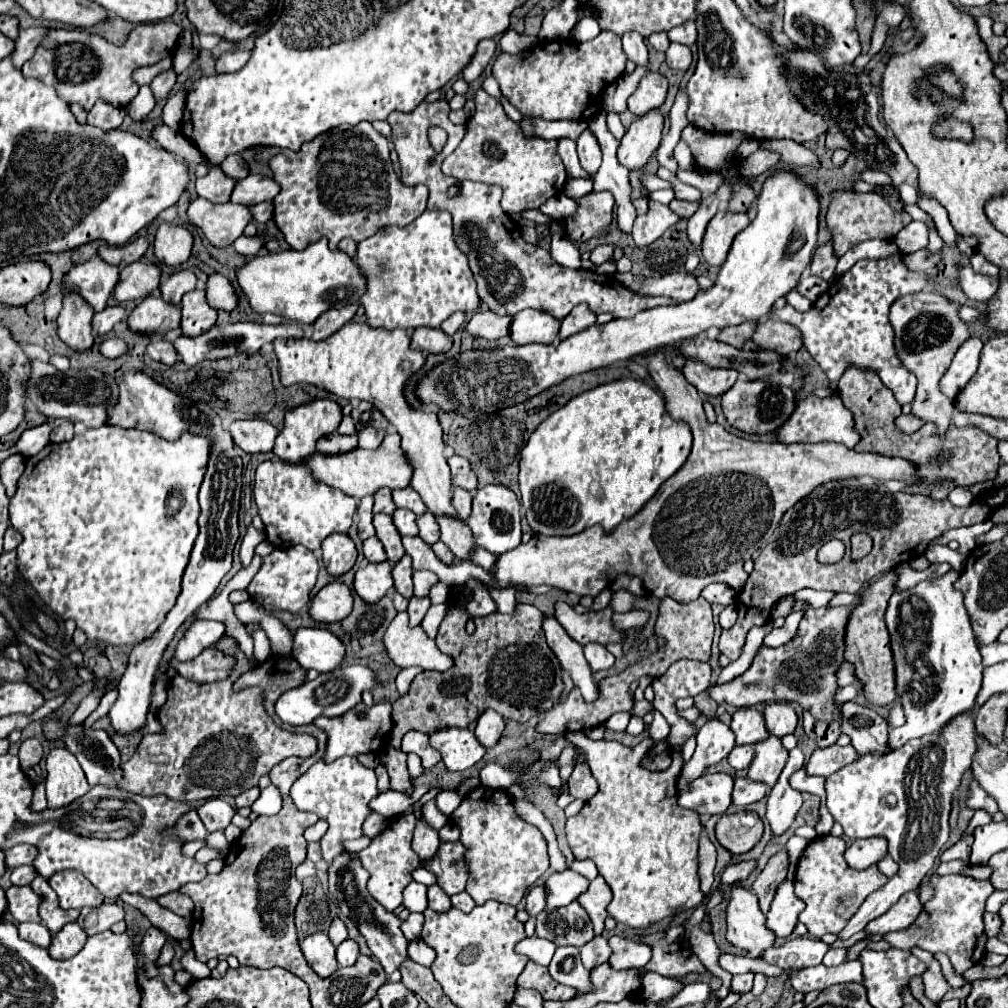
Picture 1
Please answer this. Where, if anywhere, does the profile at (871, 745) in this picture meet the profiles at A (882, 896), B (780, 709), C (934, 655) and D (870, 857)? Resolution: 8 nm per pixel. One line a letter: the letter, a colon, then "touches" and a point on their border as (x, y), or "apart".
A: touches (876, 753)
B: apart
C: touches (888, 739)
D: apart

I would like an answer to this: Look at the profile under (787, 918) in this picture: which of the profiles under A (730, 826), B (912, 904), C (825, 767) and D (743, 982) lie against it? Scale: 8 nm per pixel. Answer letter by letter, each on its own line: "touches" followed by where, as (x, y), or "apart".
A: apart
B: apart
C: apart
D: apart

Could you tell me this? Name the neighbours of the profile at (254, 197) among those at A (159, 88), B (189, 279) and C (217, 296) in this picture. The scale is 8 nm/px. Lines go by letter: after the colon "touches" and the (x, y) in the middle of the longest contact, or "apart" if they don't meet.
A: apart
B: apart
C: apart

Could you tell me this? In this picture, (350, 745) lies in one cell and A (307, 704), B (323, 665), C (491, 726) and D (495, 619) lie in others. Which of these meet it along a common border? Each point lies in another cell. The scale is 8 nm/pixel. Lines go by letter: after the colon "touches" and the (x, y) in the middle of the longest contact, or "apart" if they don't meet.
A: touches (336, 716)
B: apart
C: apart
D: touches (392, 723)

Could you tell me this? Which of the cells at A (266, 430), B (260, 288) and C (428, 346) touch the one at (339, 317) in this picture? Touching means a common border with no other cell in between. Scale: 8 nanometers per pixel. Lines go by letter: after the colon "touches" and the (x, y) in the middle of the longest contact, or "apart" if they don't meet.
A: apart
B: touches (335, 308)
C: apart

